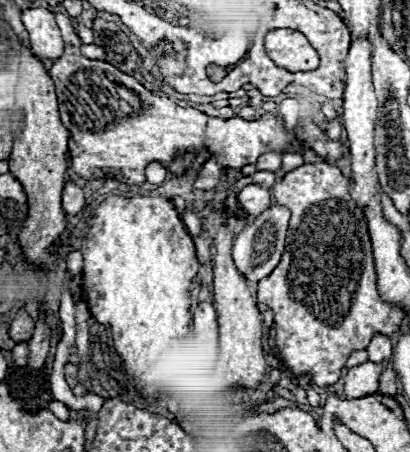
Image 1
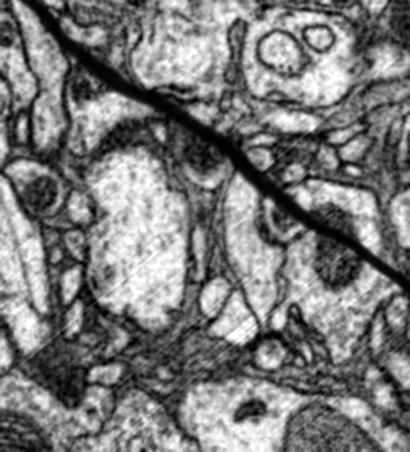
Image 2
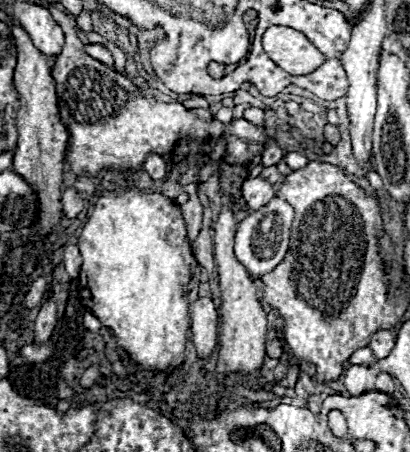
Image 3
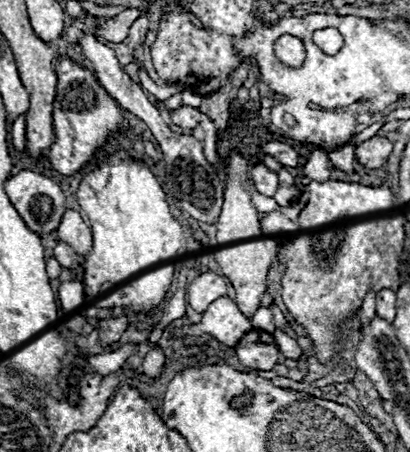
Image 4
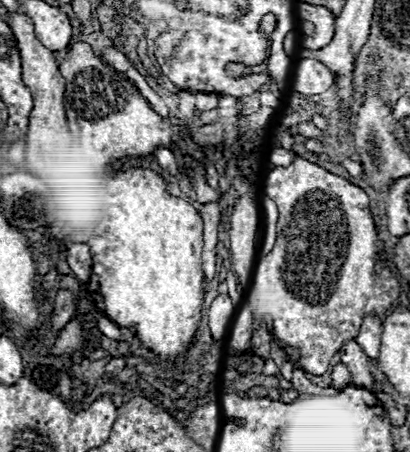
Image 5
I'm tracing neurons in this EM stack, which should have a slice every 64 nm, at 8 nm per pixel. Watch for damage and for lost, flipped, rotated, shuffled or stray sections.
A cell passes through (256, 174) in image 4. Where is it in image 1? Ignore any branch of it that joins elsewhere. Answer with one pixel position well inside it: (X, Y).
(254, 200)

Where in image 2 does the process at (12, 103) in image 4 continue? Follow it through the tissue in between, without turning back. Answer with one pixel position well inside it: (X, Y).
(7, 44)

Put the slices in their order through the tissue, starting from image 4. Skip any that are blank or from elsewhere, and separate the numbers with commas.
4, 2, 5, 3, 1

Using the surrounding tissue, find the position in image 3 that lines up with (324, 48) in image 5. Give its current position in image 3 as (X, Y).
(343, 51)

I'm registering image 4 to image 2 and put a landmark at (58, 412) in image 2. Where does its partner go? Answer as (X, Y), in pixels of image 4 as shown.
(49, 407)

